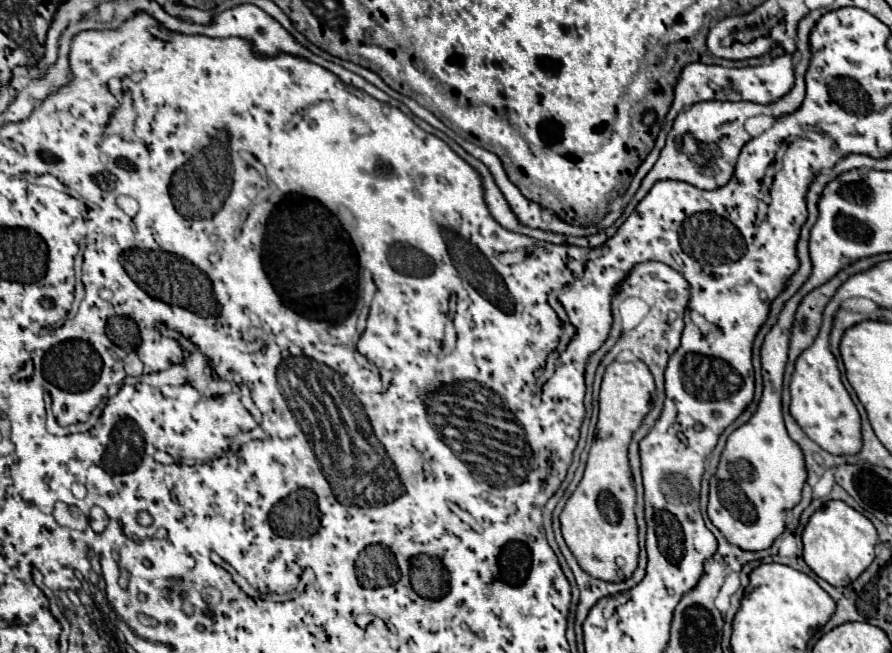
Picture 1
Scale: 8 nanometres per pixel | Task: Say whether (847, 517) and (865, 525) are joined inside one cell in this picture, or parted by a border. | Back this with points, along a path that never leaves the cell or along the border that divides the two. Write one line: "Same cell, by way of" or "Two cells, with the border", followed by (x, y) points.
Same cell, by way of (856, 521)

